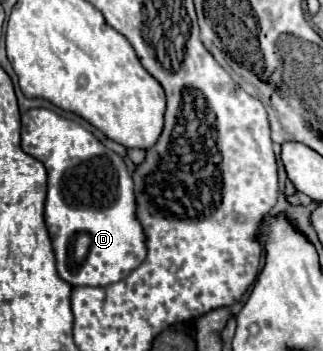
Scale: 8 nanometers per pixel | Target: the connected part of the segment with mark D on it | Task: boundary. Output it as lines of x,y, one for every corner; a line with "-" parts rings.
31,109
31,111
27,111
21,117
21,123
23,123
23,127
21,127
21,149
27,155
31,155
37,161
41,161
45,165
45,169
47,169
49,189
47,189
47,201
45,201
45,223
47,223
47,229
49,229
51,241
53,241
53,251
55,251
55,257
57,257
57,271
59,271
59,275
69,285
91,285
91,287
95,287
95,285
111,285
111,283
117,283
117,281
125,279
133,269
137,269
143,263
143,257
147,255
147,245
143,241
143,227
139,225
139,221
135,221
135,195
133,195
133,185
131,185
131,173
129,173
125,161
115,151
107,149
93,133
83,129
79,123
57,115
55,111

